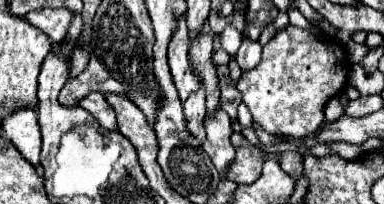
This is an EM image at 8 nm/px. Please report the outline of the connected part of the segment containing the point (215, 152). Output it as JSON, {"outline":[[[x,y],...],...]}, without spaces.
{"outline":[[[218,108],[214,116],[206,118],[206,142],[202,148],[212,158],[222,180],[226,180],[224,172],[228,172],[228,164],[232,164],[236,156],[236,150],[230,144],[230,134],[232,134],[232,122],[222,108]]]}

